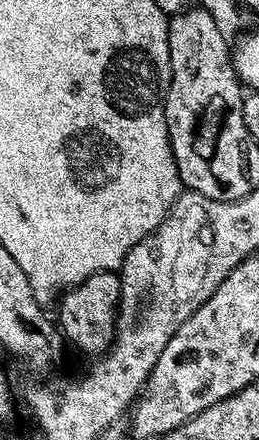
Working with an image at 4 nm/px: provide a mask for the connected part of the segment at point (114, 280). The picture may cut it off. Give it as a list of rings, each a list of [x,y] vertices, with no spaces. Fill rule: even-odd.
[[[104,270],[92,274],[60,295],[61,307],[55,313],[55,321],[63,335],[64,341],[78,346],[85,354],[100,356],[113,344],[117,335],[117,306],[121,302],[120,273]]]

